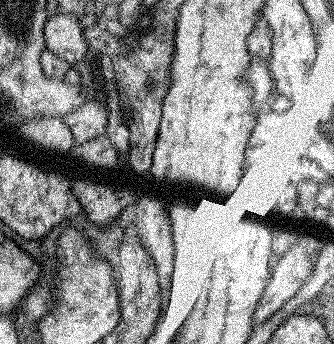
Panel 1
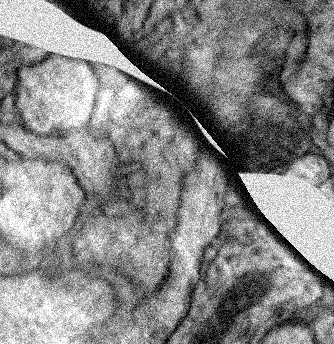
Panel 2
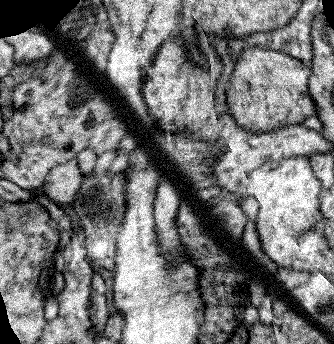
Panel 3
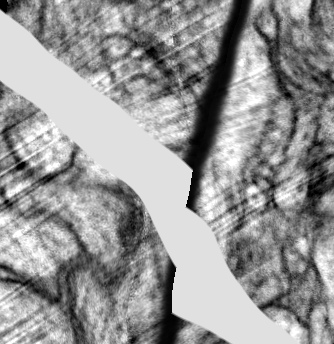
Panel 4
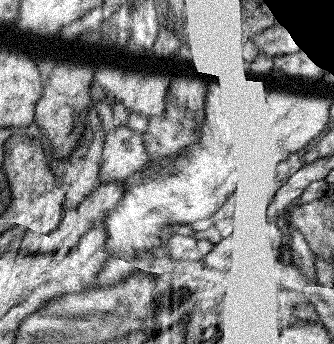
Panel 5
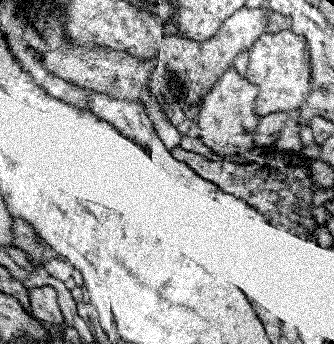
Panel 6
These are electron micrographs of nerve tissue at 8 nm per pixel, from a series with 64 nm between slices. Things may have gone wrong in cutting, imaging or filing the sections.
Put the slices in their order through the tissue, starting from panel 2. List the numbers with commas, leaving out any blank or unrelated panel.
2, 3, 5, 4, 6, 1

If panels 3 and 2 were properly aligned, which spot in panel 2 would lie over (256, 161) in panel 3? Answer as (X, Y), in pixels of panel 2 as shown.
(74, 142)

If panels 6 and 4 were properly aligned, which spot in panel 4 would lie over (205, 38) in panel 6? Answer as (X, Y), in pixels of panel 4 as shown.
(68, 229)

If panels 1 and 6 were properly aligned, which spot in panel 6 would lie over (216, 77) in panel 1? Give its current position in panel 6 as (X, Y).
(193, 309)

